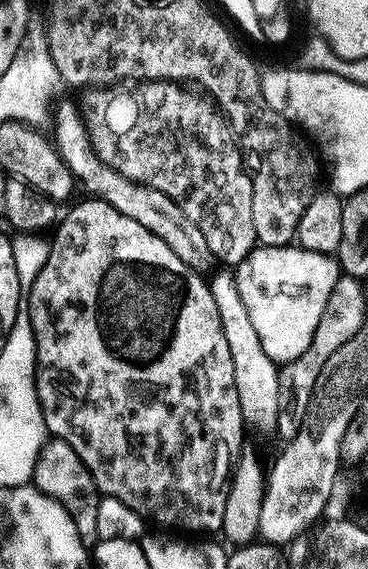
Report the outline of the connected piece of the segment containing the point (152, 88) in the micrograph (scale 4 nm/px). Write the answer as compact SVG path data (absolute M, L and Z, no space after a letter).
M143 81L138 85L131 85L128 91L119 91L114 95L114 90L107 89L99 93L96 99L91 99L87 103L87 107L91 112L85 115L85 124L87 126L87 134L91 138L91 146L99 160L112 170L119 172L133 183L140 183L145 187L152 187L161 193L165 193L165 197L169 197L178 205L185 213L185 217L189 217L189 221L193 221L193 225L197 225L197 229L201 229L201 233L205 237L205 245L209 245L212 256L216 260L219 259L223 263L228 263L231 269L238 267L239 263L247 256L247 254L255 250L257 240L255 230L253 229L253 193L255 187L251 183L251 175L243 168L244 152L241 150L237 136L231 129L231 124L227 122L222 111L206 94L198 93L194 95L191 91L183 88L184 84L179 81Z

